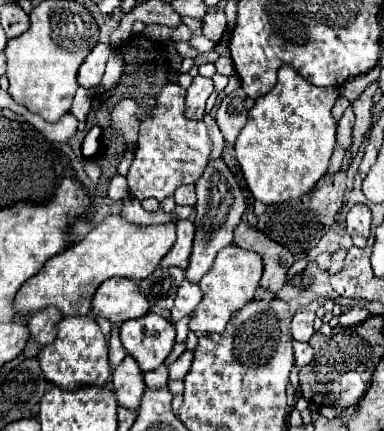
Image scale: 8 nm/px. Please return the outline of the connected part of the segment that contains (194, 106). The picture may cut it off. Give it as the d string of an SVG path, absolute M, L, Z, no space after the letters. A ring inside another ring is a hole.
M196 76L194 82L192 82L192 86L186 90L186 104L188 104L188 112L186 114L190 118L202 118L206 100L210 98L212 92L214 92L212 78Z

